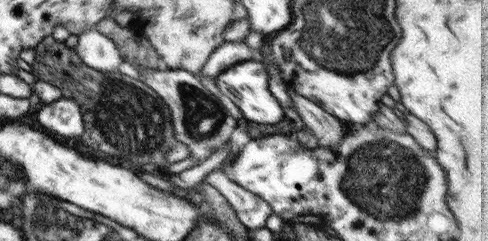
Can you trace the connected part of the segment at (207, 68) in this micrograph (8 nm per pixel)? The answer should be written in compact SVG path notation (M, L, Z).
M224 41L224 44L220 44L220 47L216 48L216 50L212 52L212 55L206 60L206 63L204 63L198 75L205 76L213 81L216 81L218 74L223 72L226 68L242 61L259 59L259 56L259 52L250 48L245 41Z

